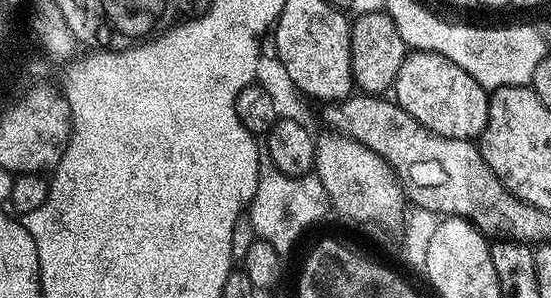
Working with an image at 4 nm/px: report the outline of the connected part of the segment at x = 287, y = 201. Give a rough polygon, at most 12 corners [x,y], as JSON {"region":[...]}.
{"region":[[262,164],[247,210],[258,238],[282,255],[331,202],[316,177]]}

